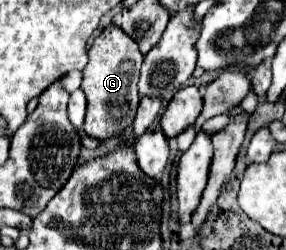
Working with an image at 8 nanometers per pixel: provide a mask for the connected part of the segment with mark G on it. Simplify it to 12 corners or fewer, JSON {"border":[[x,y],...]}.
{"border":[[110,24],[88,50],[82,130],[120,136],[140,102],[144,56]]}

